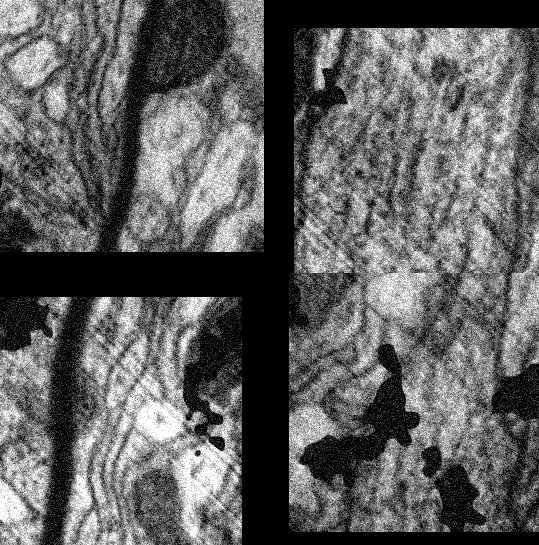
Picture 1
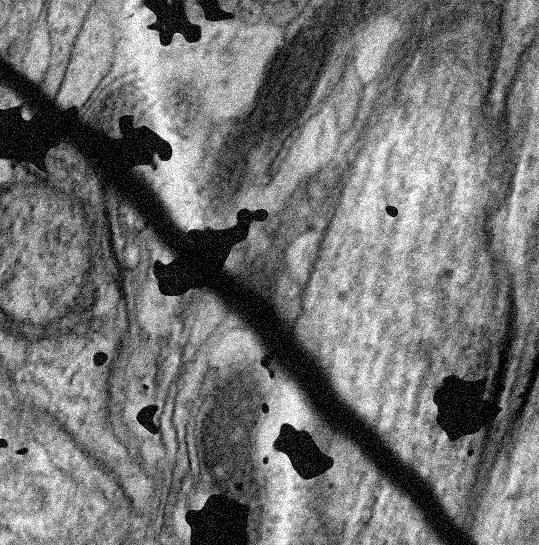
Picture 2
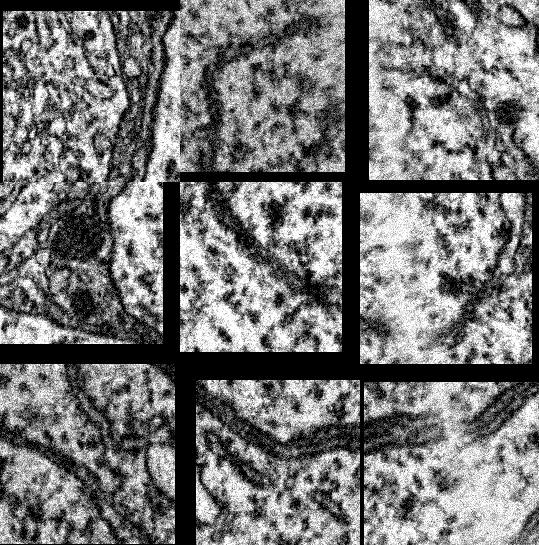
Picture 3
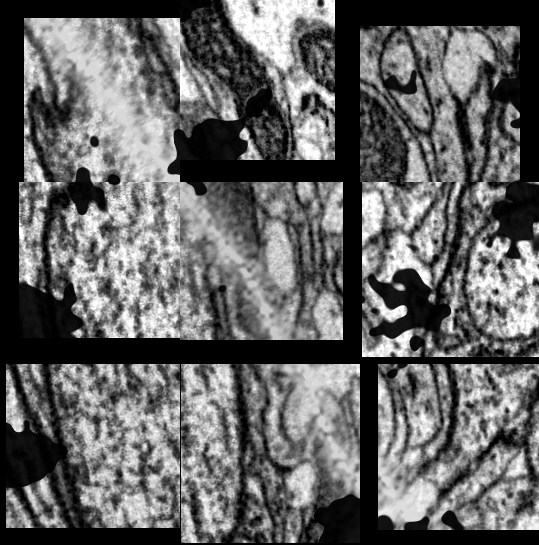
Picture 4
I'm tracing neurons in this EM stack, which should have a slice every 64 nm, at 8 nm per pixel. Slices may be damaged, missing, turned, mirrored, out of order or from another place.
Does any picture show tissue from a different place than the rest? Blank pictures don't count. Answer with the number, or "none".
3

